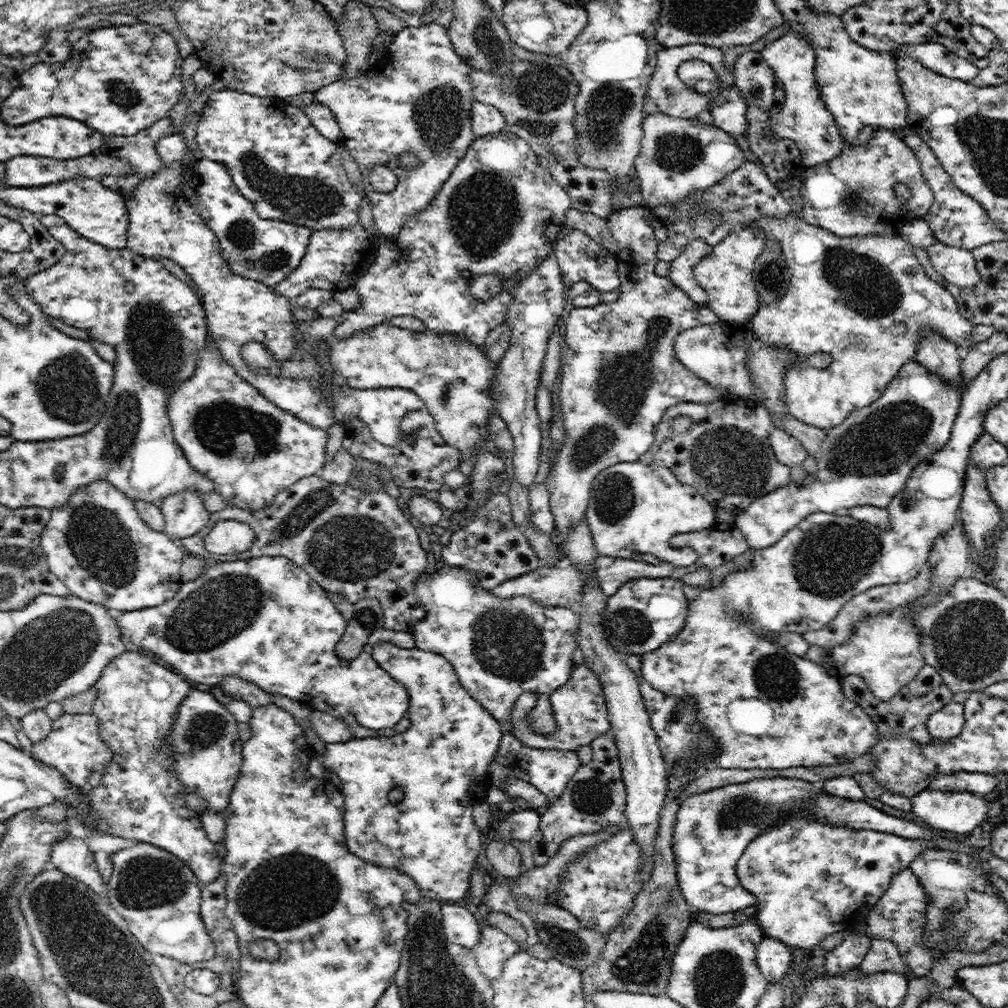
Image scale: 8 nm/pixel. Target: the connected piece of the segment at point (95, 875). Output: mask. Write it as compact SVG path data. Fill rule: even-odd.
M71 831L63 842L54 846L50 855L50 867L78 879L87 884L98 896L108 899L104 893L104 880L94 862L93 853L86 846L84 835L78 831Z

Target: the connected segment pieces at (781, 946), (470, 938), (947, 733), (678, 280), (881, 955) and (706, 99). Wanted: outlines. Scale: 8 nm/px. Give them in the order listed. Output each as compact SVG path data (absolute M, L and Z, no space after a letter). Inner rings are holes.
M765 936L757 946L757 963L768 983L779 981L790 966L792 952L786 943Z
M442 903L442 926L447 939L471 950L480 942L480 926L476 916L463 906Z
M952 700L928 717L926 728L932 738L946 742L962 732L964 723L964 704Z
M696 237L695 239L690 239L682 252L670 262L670 270L667 276L696 303L706 304L708 294L695 279L693 268L711 250L712 247L706 241Z
M871 938L871 943L863 961L857 966L861 976L878 972L894 971L904 975L906 980L914 977L907 962L900 956L897 946L885 938Z
M685 44L684 47L660 48L657 54L657 63L649 82L647 96L654 99L659 111L678 118L696 118L702 110L708 108L708 104L715 100L715 94L701 94L694 92L686 86L686 83L677 75L678 67L687 60L698 59L707 62L718 75L721 87L732 86L734 82L733 68L728 68L722 63L724 54L714 45L707 44Z

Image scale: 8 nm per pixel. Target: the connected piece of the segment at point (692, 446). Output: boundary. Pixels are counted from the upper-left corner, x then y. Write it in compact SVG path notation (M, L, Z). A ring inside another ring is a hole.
M727 395L714 402L675 404L666 410L662 420L656 425L655 440L650 448L654 456L653 462L658 466L668 467L680 482L690 484L716 509L724 508L736 516L746 510L754 499L791 481L790 467L777 459L770 445L772 426L774 424L767 408L756 399ZM676 416L687 416L691 420L690 430L675 432L670 422Z

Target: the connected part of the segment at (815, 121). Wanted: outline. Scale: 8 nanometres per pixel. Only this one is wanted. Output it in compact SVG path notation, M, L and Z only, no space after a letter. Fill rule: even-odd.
M790 30L772 42L767 42L759 54L784 84L785 90L781 109L772 115L767 130L778 140L792 139L800 149L802 162L806 167L834 159L844 151L844 146L848 146L849 142L845 142L841 137L834 115L822 101L818 81L814 76L816 51L810 39L806 39L798 30Z

